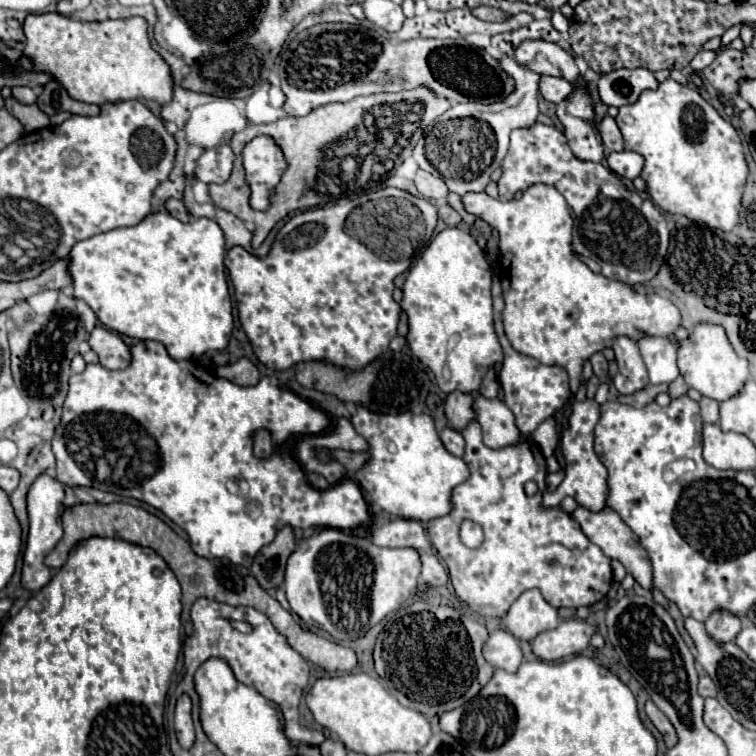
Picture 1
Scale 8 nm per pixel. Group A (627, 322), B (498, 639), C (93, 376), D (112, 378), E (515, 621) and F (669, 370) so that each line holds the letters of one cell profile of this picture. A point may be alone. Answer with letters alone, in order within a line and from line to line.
A
B
C D
E
F

